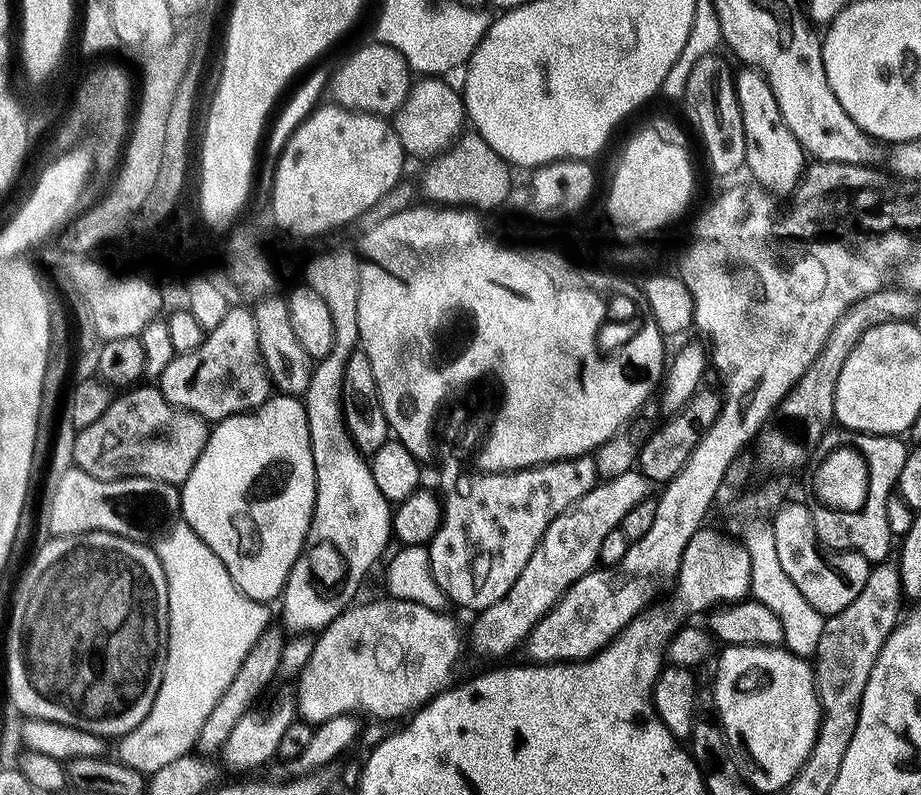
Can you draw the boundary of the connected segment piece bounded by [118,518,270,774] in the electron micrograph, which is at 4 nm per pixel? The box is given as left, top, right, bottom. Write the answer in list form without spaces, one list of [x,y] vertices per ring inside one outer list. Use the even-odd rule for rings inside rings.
[[[183,518],[176,522],[176,533],[168,533],[164,543],[155,547],[168,587],[162,682],[146,718],[142,718],[142,722],[133,732],[128,732],[118,740],[118,759],[126,766],[134,766],[134,770],[145,774],[162,770],[166,762],[174,762],[174,758],[189,755],[195,749],[202,722],[206,722],[210,710],[214,710],[214,702],[222,698],[222,690],[230,686],[234,674],[238,674],[238,666],[242,666],[242,658],[250,654],[250,646],[258,642],[258,638],[270,624],[268,612],[264,609],[267,607],[261,601],[242,595],[218,554],[214,554],[214,550],[210,550],[210,546],[206,546],[206,542],[198,538],[198,534]]]

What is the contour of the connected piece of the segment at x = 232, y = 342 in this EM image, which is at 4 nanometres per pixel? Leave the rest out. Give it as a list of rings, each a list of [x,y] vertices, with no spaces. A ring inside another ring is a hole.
[[[251,307],[236,308],[229,310],[222,322],[216,329],[205,335],[203,342],[197,348],[189,352],[181,352],[162,370],[158,377],[160,393],[175,408],[185,408],[187,412],[193,412],[209,422],[219,422],[227,416],[238,416],[251,412],[260,407],[270,396],[270,381],[268,371],[262,362],[262,354],[258,350],[258,326],[256,325],[256,314]]]

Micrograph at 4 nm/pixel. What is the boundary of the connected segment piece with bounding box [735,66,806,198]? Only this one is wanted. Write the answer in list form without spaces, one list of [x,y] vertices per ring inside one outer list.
[[[744,66],[735,73],[735,77],[743,134],[746,137],[746,172],[752,175],[749,177],[761,188],[767,189],[777,198],[785,198],[784,196],[799,189],[806,167],[805,150],[786,126],[777,99],[765,76],[755,68]]]

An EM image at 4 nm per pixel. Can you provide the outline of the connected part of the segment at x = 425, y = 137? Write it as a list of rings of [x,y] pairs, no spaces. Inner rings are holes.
[[[432,74],[417,79],[408,92],[406,102],[402,102],[402,106],[390,120],[405,153],[409,157],[417,156],[418,159],[424,160],[423,162],[431,161],[447,152],[459,141],[466,128],[463,95],[457,89],[455,92],[444,80],[447,79],[437,78]]]

